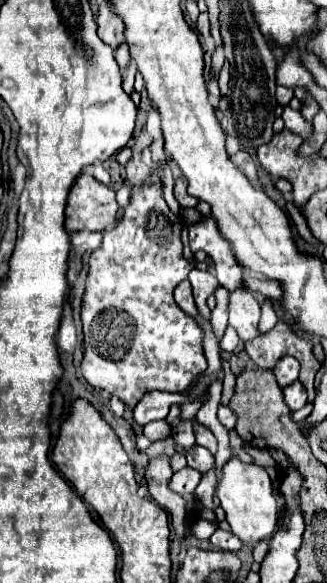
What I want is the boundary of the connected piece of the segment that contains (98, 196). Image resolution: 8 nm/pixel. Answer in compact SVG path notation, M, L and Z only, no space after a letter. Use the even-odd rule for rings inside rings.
M83 173L77 177L75 185L69 191L65 207L65 229L71 231L103 231L115 221L117 215L115 191L95 177Z

